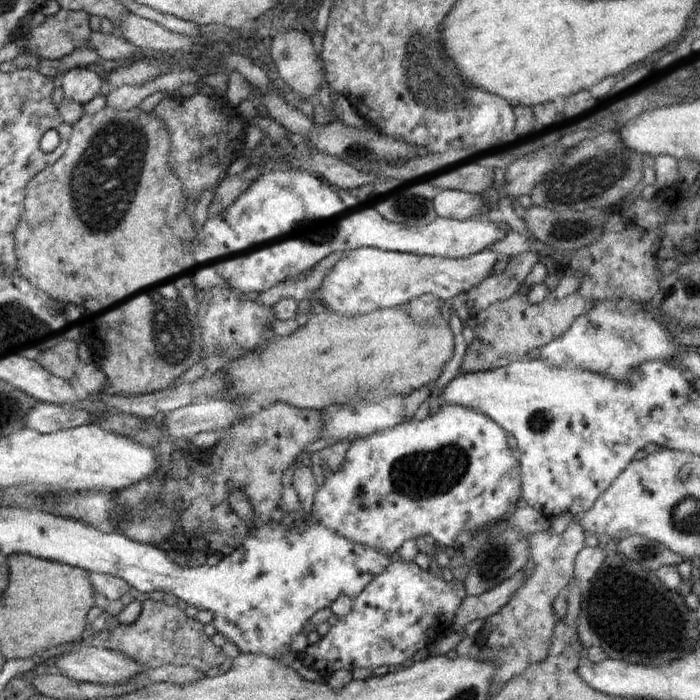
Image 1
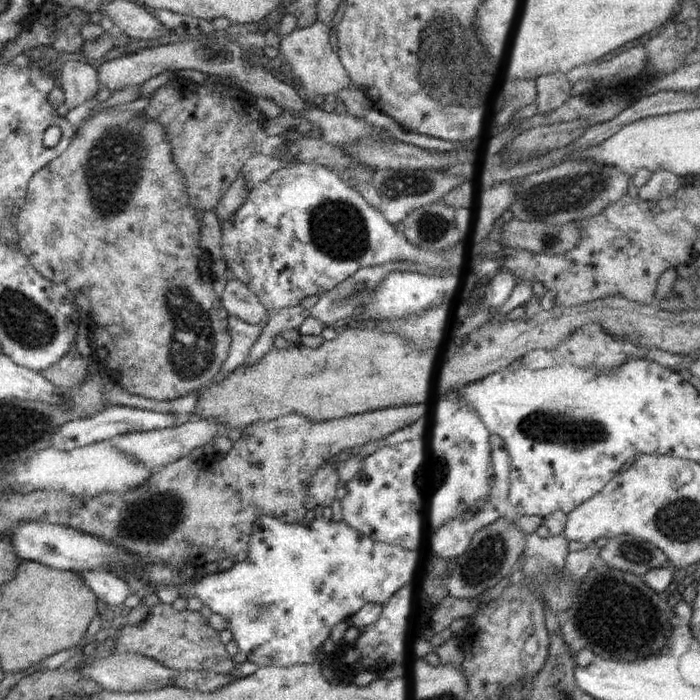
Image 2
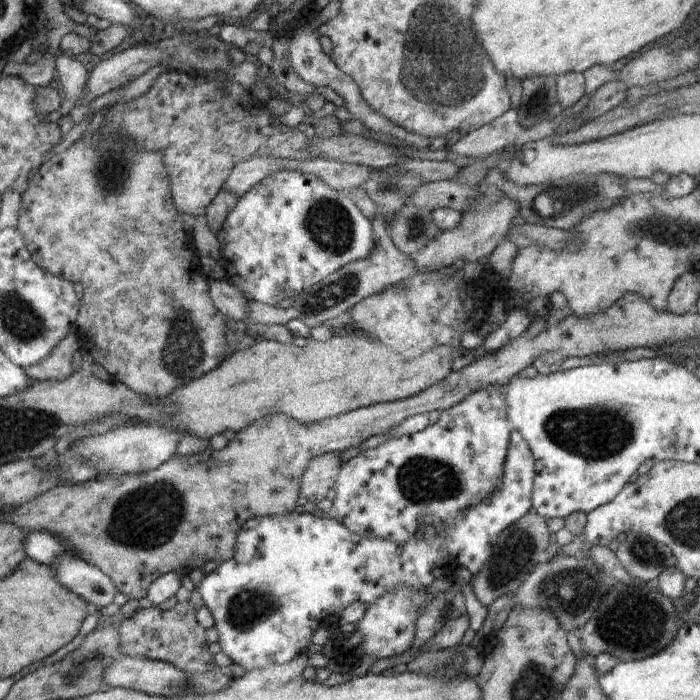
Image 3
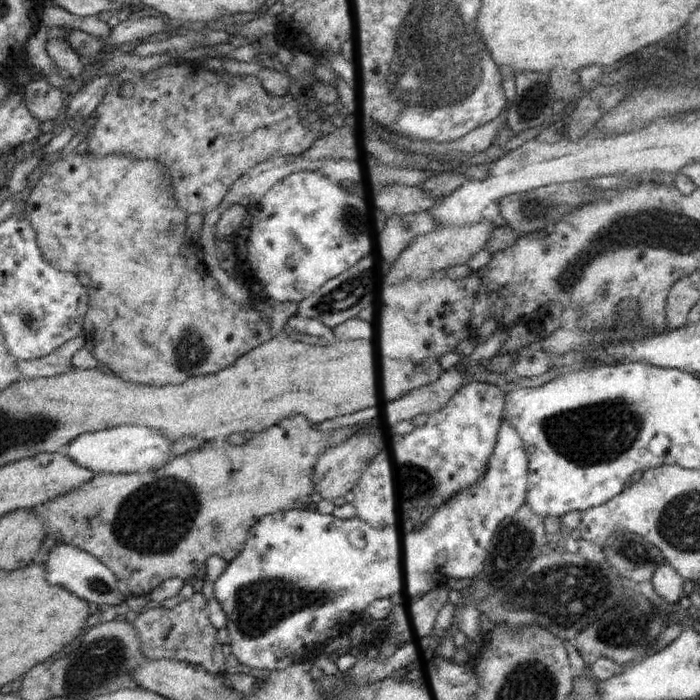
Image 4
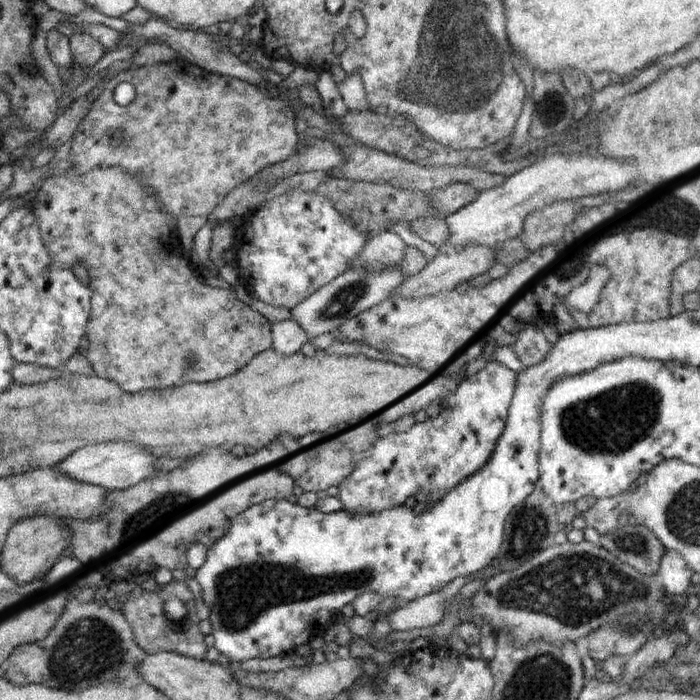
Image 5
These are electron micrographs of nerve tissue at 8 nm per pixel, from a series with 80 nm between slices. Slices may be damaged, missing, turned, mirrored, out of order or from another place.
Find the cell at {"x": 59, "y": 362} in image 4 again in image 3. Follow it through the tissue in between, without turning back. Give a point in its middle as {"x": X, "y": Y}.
{"x": 57, "y": 367}

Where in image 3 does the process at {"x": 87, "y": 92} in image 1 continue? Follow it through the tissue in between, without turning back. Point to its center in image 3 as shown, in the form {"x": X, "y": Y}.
{"x": 73, "y": 74}

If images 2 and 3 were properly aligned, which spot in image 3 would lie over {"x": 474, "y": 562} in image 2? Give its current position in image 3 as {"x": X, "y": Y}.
{"x": 493, "y": 564}

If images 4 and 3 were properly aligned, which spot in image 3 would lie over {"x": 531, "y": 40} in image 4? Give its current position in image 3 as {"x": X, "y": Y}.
{"x": 539, "y": 39}

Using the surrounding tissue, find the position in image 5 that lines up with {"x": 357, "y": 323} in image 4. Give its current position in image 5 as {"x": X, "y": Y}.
{"x": 344, "y": 333}

